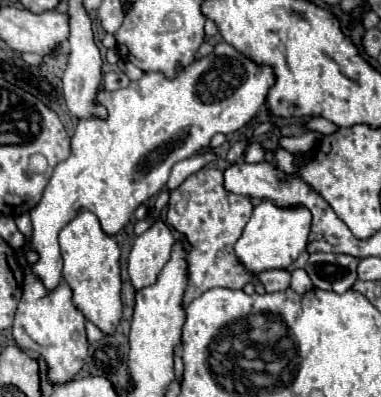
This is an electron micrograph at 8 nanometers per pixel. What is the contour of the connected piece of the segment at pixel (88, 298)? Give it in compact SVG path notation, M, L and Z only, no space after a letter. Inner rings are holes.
M81 210L59 234L61 254L63 254L63 280L73 290L73 304L77 310L93 322L101 332L115 334L121 320L121 268L119 268L119 246L107 236L95 214Z

